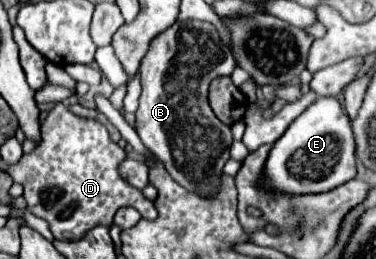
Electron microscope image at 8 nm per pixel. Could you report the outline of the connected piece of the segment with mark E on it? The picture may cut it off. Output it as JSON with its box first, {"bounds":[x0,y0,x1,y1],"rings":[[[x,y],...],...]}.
{"bounds":[257,98,355,194],"rings":[[[317,98],[297,116],[285,134],[273,144],[263,166],[257,188],[279,194],[323,194],[355,178],[355,138],[341,104],[331,98]]]}

